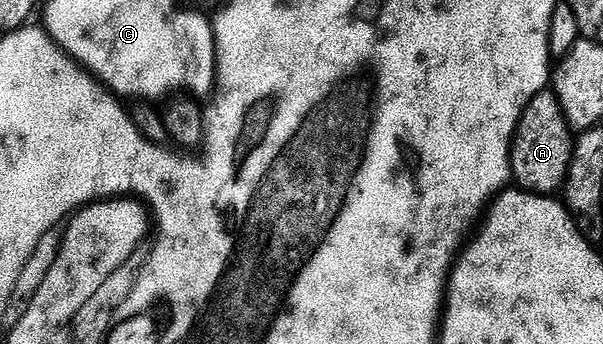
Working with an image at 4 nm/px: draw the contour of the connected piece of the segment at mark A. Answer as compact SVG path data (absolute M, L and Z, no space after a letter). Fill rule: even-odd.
M555 90L539 91L530 105L524 107L512 138L512 179L515 186L533 195L555 196L568 176L573 146L574 132L566 121L566 113Z

